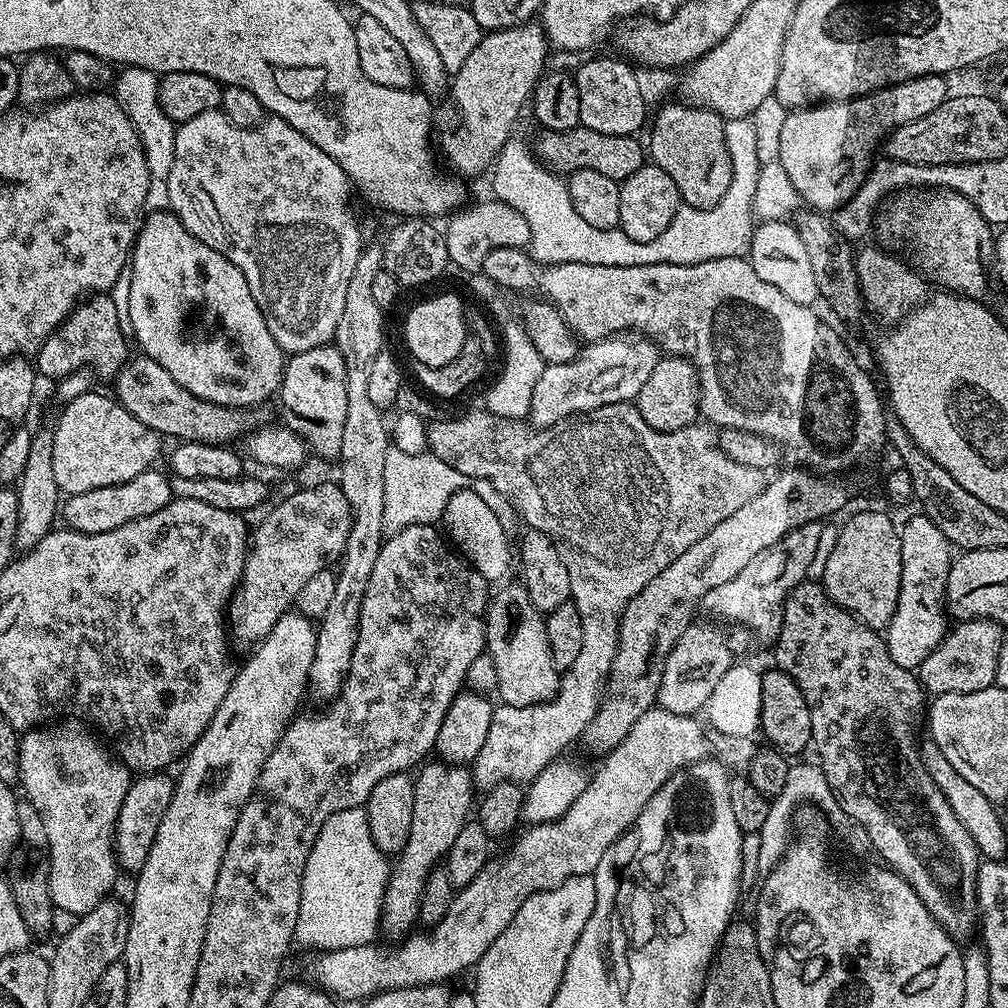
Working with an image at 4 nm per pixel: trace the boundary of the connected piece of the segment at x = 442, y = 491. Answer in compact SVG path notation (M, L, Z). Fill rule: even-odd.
M390 446L383 466L382 526L392 535L414 524L435 525L446 510L446 502L465 487L466 477L431 454L406 454Z

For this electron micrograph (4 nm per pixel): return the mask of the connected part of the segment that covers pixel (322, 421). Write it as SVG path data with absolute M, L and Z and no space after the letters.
M335 343L314 346L310 350L289 355L284 366L284 376L280 379L280 412L284 415L283 427L298 434L309 453L324 460L335 461L342 450L342 430L346 426L346 362L336 349Z

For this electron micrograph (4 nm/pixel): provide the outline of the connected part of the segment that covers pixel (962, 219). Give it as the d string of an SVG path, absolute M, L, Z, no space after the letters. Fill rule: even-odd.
M942 188L939 190L903 190L890 195L880 204L879 209L875 215L874 232L881 236L884 240L889 240L892 244L909 244L912 247L911 263L914 265L917 272L924 277L925 280L931 282L933 285L941 284L941 289L947 290L952 294L959 294L974 300L983 301L984 291L988 288L988 276L990 280L990 269L994 264L994 257L996 254L996 236L994 235L993 225L979 213L974 202L970 198L964 197L958 192L952 192L950 189Z

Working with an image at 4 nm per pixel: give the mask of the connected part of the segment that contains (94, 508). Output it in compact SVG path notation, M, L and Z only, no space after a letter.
M149 470L138 474L130 478L130 482L102 486L98 490L86 490L77 496L68 496L62 504L63 523L73 532L102 534L118 526L126 526L126 522L134 522L138 518L146 518L146 514L162 510L162 506L166 506L174 498L174 493L172 480L156 471Z

